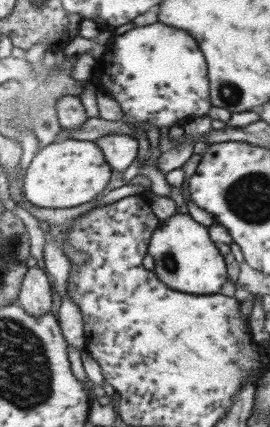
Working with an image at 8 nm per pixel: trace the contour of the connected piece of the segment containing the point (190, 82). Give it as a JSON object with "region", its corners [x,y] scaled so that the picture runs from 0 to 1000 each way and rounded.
{"region":[[[574,52],[415,87],[348,162],[367,206],[441,239],[478,290],[504,307],[519,379],[559,363],[530,302],[537,288],[633,297],[648,286],[752,274],[781,255],[767,145],[700,75]]]}

